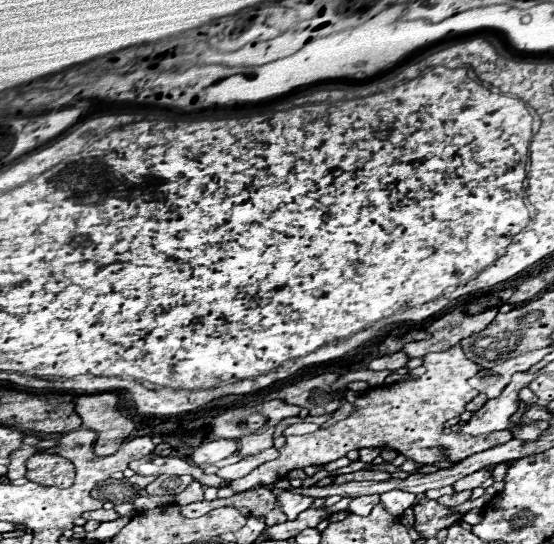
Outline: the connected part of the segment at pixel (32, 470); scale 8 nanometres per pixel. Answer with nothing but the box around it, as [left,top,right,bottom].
[26,454,74,488]

